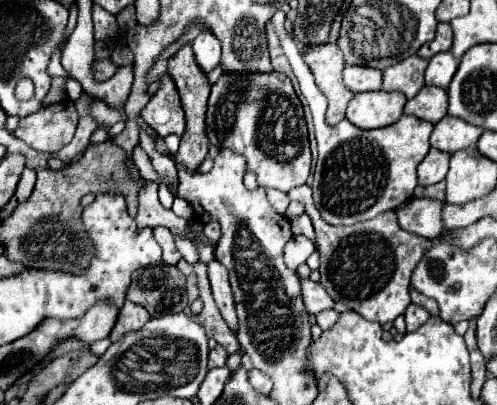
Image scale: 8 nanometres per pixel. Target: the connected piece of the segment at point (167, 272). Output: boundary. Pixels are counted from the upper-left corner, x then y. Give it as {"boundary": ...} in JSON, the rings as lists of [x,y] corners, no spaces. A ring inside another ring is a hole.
{"boundary":[[[167,264],[139,268],[137,272],[133,272],[127,300],[145,306],[153,318],[183,312],[183,308],[187,306],[185,276],[175,266]]]}

